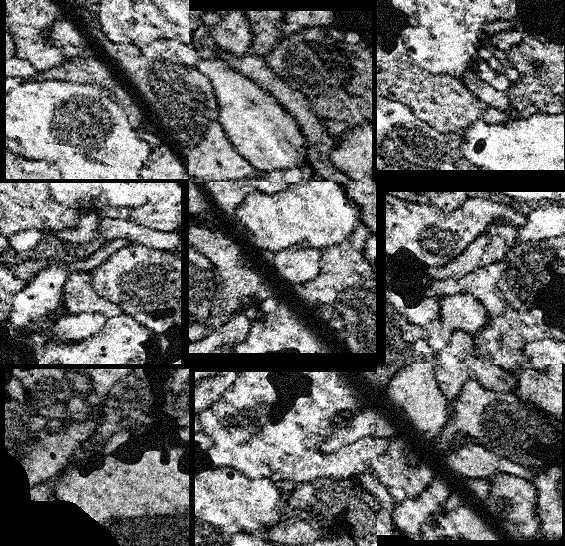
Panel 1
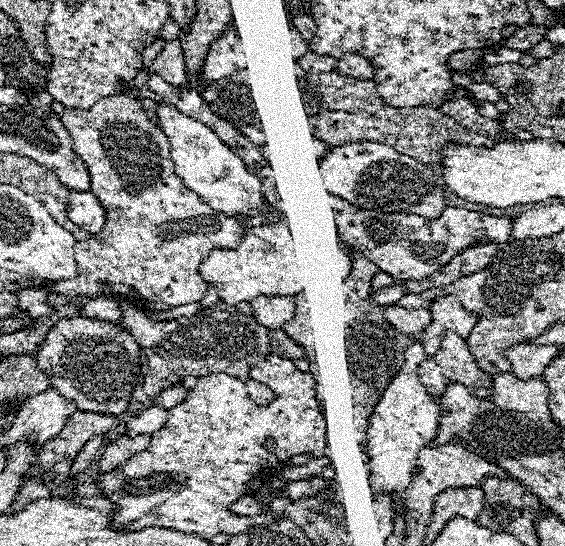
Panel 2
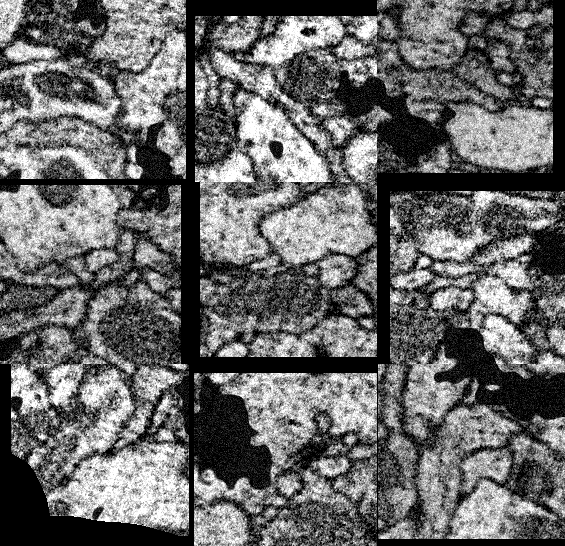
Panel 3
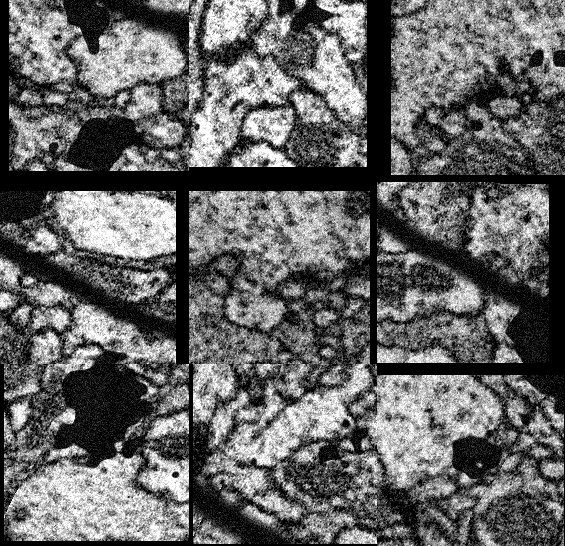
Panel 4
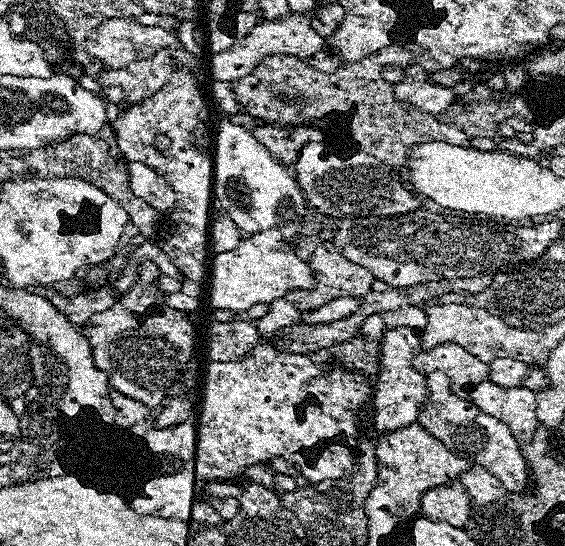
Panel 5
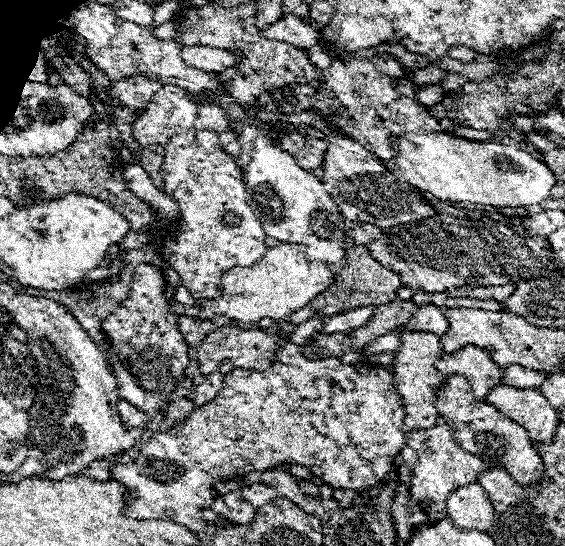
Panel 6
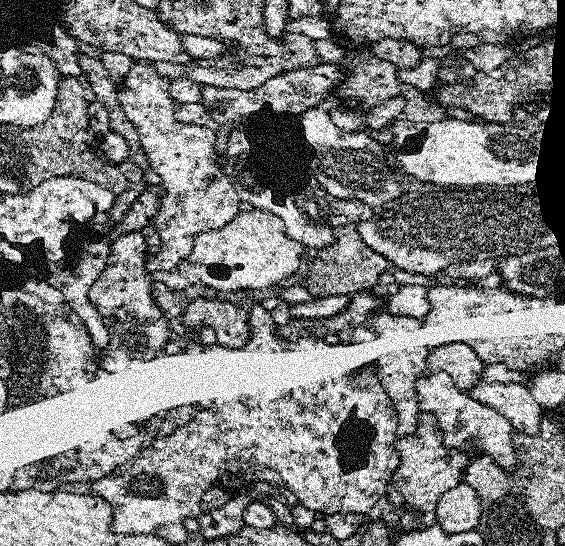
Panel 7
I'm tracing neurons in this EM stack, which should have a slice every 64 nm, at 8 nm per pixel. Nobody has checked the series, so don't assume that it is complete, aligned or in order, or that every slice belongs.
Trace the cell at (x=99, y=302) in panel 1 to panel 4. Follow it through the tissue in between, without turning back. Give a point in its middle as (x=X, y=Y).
(x=17, y=371)

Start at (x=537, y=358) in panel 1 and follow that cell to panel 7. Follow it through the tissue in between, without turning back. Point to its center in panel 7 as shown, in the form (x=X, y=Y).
(x=494, y=373)

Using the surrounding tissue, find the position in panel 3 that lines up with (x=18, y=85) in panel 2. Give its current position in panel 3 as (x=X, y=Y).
(x=66, y=46)

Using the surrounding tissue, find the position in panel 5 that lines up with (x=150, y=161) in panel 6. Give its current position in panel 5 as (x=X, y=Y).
(x=151, y=154)

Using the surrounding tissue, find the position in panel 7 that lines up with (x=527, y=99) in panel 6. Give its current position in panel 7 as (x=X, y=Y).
(x=535, y=85)

